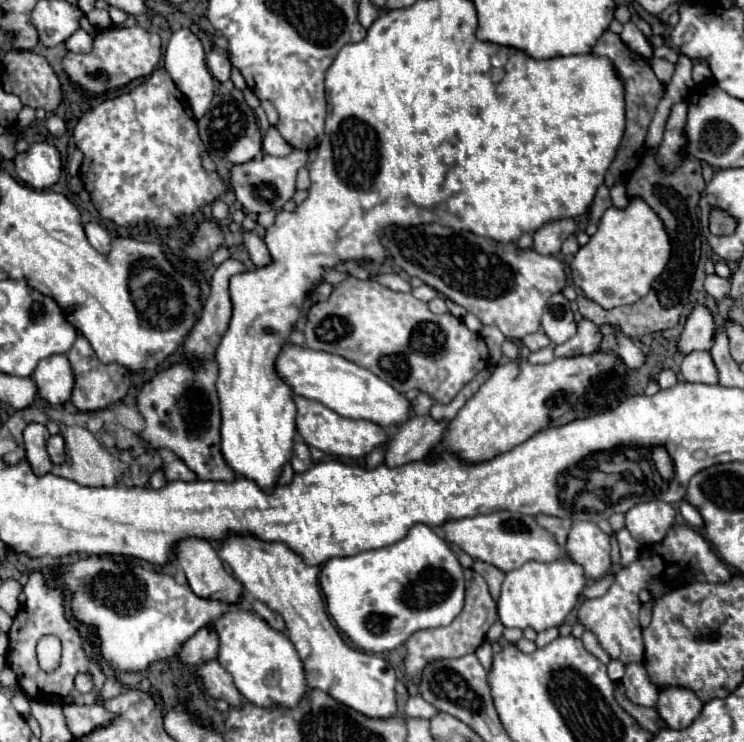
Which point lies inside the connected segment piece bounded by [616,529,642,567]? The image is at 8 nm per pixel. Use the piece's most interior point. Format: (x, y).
(630, 549)

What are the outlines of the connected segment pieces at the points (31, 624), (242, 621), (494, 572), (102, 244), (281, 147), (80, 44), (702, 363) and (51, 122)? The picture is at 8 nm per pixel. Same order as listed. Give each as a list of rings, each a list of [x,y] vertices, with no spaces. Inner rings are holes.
[[[32,571],[28,583],[24,585],[24,595],[26,595],[26,603],[24,607],[18,611],[18,615],[14,617],[14,623],[8,631],[10,637],[10,649],[8,649],[8,665],[14,669],[14,673],[18,675],[18,685],[20,689],[34,701],[50,701],[50,703],[58,703],[58,705],[66,705],[66,703],[76,703],[76,705],[94,705],[98,703],[100,697],[100,689],[106,681],[104,671],[100,671],[100,663],[90,659],[84,651],[84,639],[80,637],[78,629],[66,619],[66,611],[64,611],[64,593],[54,587],[48,577],[40,571]],[[44,635],[56,635],[62,641],[62,663],[54,673],[44,673],[38,667],[36,661],[36,643],[40,641],[40,637]],[[70,669],[86,669],[90,675],[94,675],[94,693],[90,695],[80,695],[74,691],[74,683],[70,677]]]
[[[232,607],[214,623],[214,629],[220,635],[218,663],[232,673],[234,685],[250,703],[258,707],[296,707],[296,703],[312,691],[294,643],[252,611]]]
[[[474,561],[472,569],[486,579],[486,583],[488,583],[488,587],[490,587],[490,595],[492,595],[494,599],[498,599],[498,597],[500,597],[500,585],[502,585],[502,581],[504,581],[504,573],[502,573],[498,567],[494,567],[494,565],[490,565],[490,563],[484,563],[484,561]]]
[[[86,223],[84,229],[86,229],[86,237],[88,237],[90,245],[96,251],[100,251],[100,253],[108,253],[108,249],[110,249],[110,235],[108,235],[108,231],[104,227],[100,227],[98,223]]]
[[[270,127],[264,137],[264,153],[272,157],[286,157],[292,153],[292,147],[282,139],[282,135],[276,131],[276,127]]]
[[[78,29],[78,31],[66,41],[66,47],[68,47],[72,53],[90,51],[90,49],[92,49],[92,37],[90,37],[84,29]]]
[[[692,351],[682,361],[682,377],[690,383],[718,383],[718,371],[708,351]]]
[[[52,115],[52,117],[46,121],[46,127],[48,127],[50,135],[54,135],[54,137],[60,137],[60,135],[64,135],[64,131],[66,131],[66,125],[64,125],[64,121],[62,121],[60,117],[56,117],[56,115]]]

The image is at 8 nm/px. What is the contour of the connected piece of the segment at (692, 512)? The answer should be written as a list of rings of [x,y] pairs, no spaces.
[[[682,501],[682,505],[680,505],[680,513],[682,513],[684,521],[686,521],[692,529],[700,529],[700,527],[702,527],[702,517],[700,517],[698,509],[696,509],[696,507],[692,507],[690,503]]]

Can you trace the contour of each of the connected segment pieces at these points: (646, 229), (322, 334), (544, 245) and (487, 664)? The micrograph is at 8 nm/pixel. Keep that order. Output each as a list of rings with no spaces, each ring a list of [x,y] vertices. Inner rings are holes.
[[[630,199],[630,203],[624,209],[610,207],[606,213],[600,217],[598,231],[590,237],[590,241],[580,247],[580,251],[572,259],[572,281],[576,287],[580,287],[584,295],[602,305],[604,309],[614,309],[620,305],[630,305],[648,295],[652,289],[652,283],[660,277],[668,263],[668,255],[672,251],[668,233],[664,231],[664,223],[660,223],[660,217],[644,203],[644,199]]]
[[[356,277],[336,285],[328,301],[312,305],[306,317],[304,337],[310,349],[336,353],[348,361],[358,363],[360,367],[366,367],[400,393],[420,389],[430,393],[438,403],[450,403],[456,393],[488,365],[488,347],[484,339],[478,333],[472,333],[464,321],[450,313],[432,313],[428,305],[418,301],[412,293],[398,293],[376,281],[360,281]]]
[[[560,219],[560,221],[552,221],[546,223],[544,227],[540,227],[534,233],[534,245],[532,249],[540,255],[556,255],[560,251],[560,245],[566,237],[570,237],[574,233],[576,225],[572,219]]]
[[[482,643],[482,645],[480,645],[480,649],[476,651],[476,655],[478,655],[478,659],[480,659],[482,667],[490,671],[490,669],[492,669],[492,657],[494,657],[494,651],[492,651],[490,643]]]

